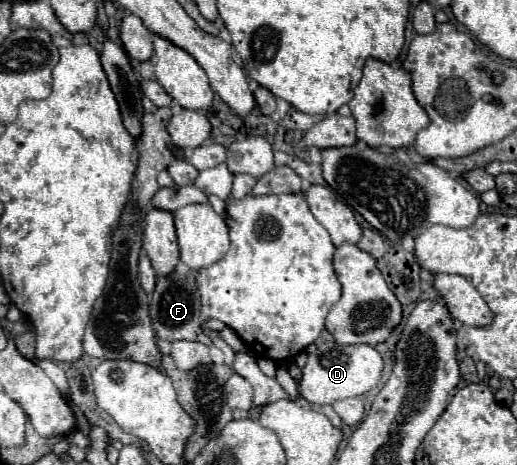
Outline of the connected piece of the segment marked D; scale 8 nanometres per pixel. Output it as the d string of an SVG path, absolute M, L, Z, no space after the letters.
M323 342L321 346L317 346L315 352L309 354L307 364L303 366L301 376L297 380L297 390L299 396L311 404L333 404L337 400L361 396L367 390L371 390L379 382L381 370L383 358L373 346L345 346L337 342Z

